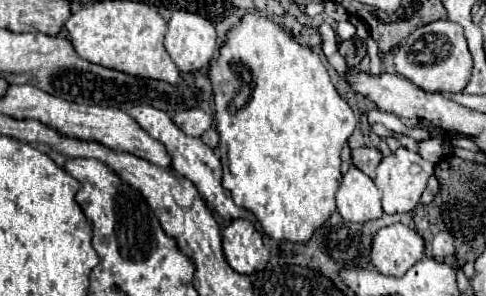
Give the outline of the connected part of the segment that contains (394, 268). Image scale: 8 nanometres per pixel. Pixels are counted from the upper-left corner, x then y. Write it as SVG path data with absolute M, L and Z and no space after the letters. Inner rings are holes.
M402 223L384 227L374 237L372 263L382 275L402 277L422 257L424 239Z

